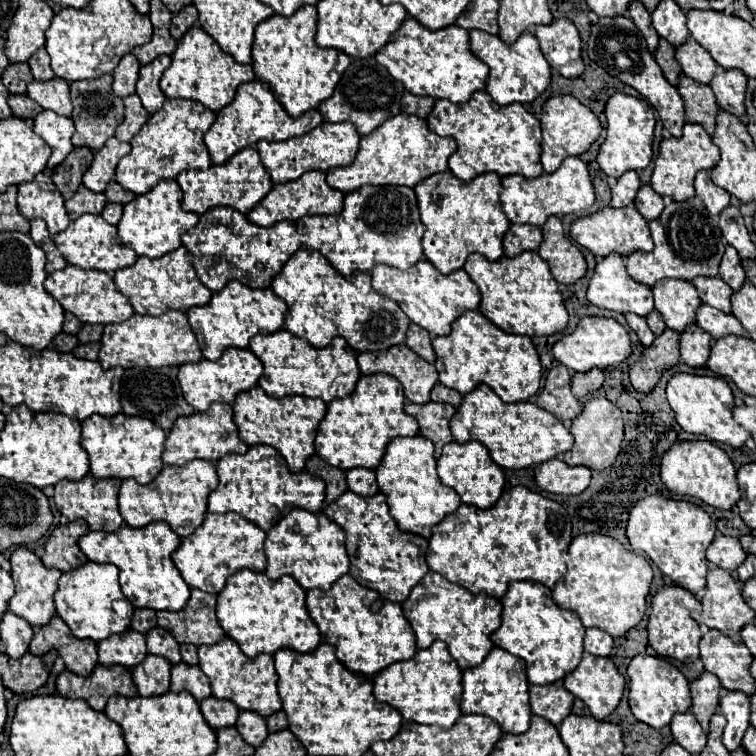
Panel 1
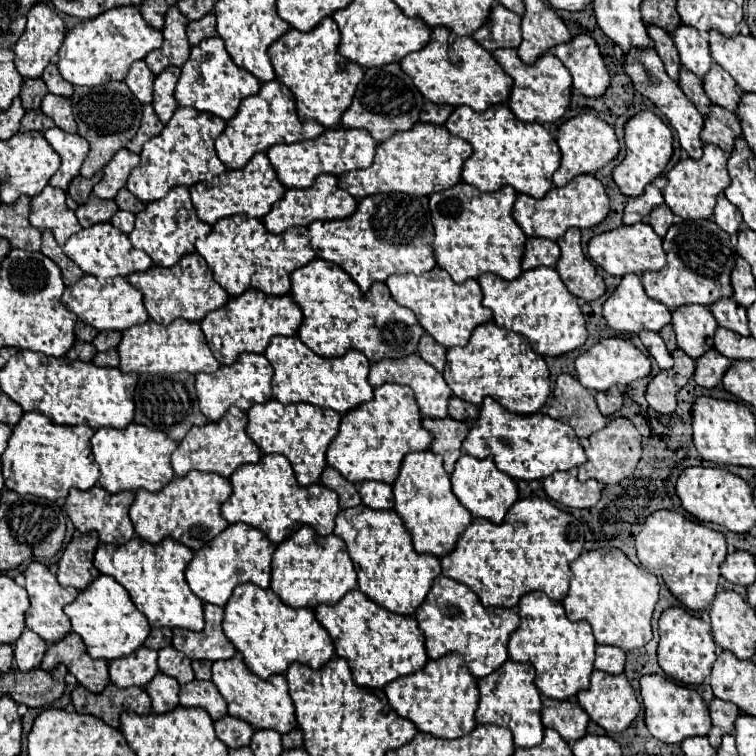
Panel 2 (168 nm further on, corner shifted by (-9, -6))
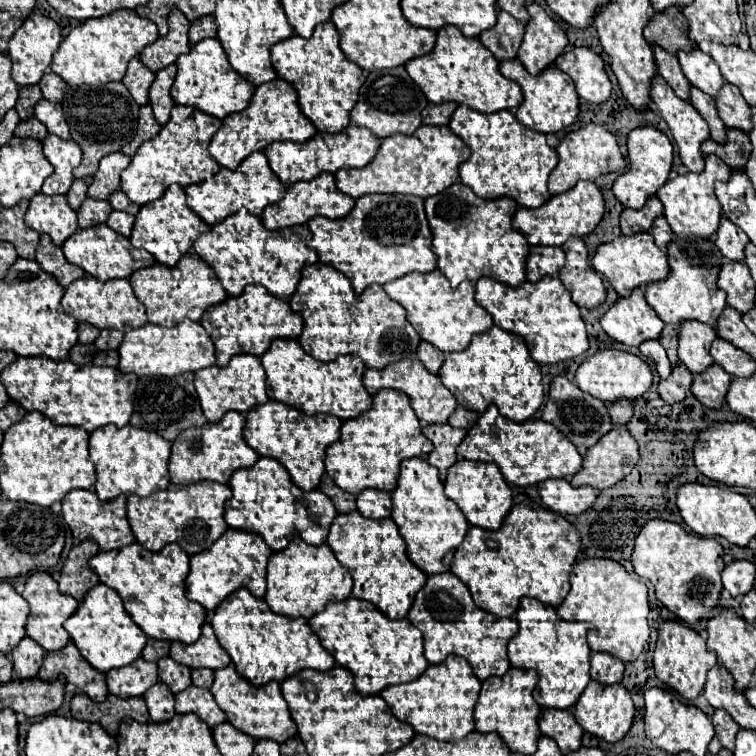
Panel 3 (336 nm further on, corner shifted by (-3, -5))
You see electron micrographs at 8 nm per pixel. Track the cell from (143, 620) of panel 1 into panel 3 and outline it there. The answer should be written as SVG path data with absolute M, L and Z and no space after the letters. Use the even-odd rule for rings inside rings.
M148 639L148 643L146 643L146 647L144 647L144 653L142 653L142 657L146 659L146 661L158 661L158 659L162 659L162 657L168 657L168 653L170 653L170 641L160 641L160 639Z

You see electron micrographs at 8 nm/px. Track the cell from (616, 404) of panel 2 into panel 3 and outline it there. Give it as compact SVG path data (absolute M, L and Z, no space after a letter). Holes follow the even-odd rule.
M618 401L616 405L608 405L608 413L610 413L614 425L626 425L632 419L632 403Z

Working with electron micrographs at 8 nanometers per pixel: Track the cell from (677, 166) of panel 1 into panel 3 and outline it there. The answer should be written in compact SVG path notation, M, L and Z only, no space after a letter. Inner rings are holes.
M706 157L706 169L702 173L686 173L676 179L670 179L664 187L658 189L656 197L664 205L664 217L668 219L672 231L680 237L702 237L702 239L712 239L714 233L718 231L720 219L722 219L722 207L714 195L714 183L716 181L728 181L730 179L730 169L720 161L720 157Z

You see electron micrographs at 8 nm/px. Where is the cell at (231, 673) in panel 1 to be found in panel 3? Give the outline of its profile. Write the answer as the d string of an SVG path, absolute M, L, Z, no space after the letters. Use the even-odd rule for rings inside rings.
M228 665L224 669L214 671L214 685L210 691L212 691L216 703L220 705L220 709L226 713L228 723L232 723L242 733L246 733L258 741L272 739L276 743L286 743L288 739L296 737L296 733L298 733L296 723L290 717L288 703L284 701L280 685L276 681L262 685L262 687L254 687L236 673L234 665Z

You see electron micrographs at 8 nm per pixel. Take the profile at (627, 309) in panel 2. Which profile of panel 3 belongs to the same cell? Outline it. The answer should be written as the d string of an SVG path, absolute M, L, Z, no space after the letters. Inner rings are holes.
M634 289L628 299L618 299L600 323L608 337L630 347L658 339L664 327L656 311L646 303L642 289Z

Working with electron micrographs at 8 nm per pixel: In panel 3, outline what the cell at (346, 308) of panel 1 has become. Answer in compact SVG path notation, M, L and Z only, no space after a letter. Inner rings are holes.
M314 263L304 267L300 285L296 293L290 297L290 307L304 319L304 331L298 339L300 345L304 347L306 353L310 353L314 359L320 361L334 361L340 355L358 355L368 369L384 369L388 363L396 363L414 355L420 343L420 335L408 323L404 307L392 301L380 285L370 285L362 295L356 295L350 285L350 279L344 273L324 263Z

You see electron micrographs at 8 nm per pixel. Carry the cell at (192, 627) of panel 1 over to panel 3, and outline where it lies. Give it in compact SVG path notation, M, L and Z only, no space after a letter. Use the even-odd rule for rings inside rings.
M210 623L204 625L202 635L196 643L192 645L180 645L178 641L172 643L170 647L170 657L180 663L186 665L190 669L202 669L208 667L212 671L228 667L230 665L230 657L228 653L216 643L216 635L210 627Z

